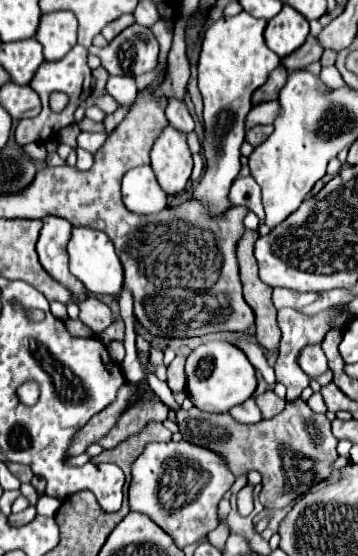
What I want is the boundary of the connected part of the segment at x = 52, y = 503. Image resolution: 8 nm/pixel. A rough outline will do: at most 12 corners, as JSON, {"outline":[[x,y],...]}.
{"outline":[[46,494],[38,500],[40,516],[54,516],[60,508],[58,498]]}

